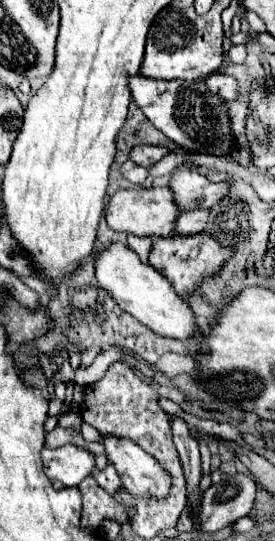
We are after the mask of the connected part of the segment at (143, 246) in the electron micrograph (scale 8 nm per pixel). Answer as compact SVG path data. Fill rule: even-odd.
M127 236L127 246L131 250L137 252L137 256L141 256L143 262L147 262L147 256L151 252L151 244L153 240L151 238L139 238L139 236Z

